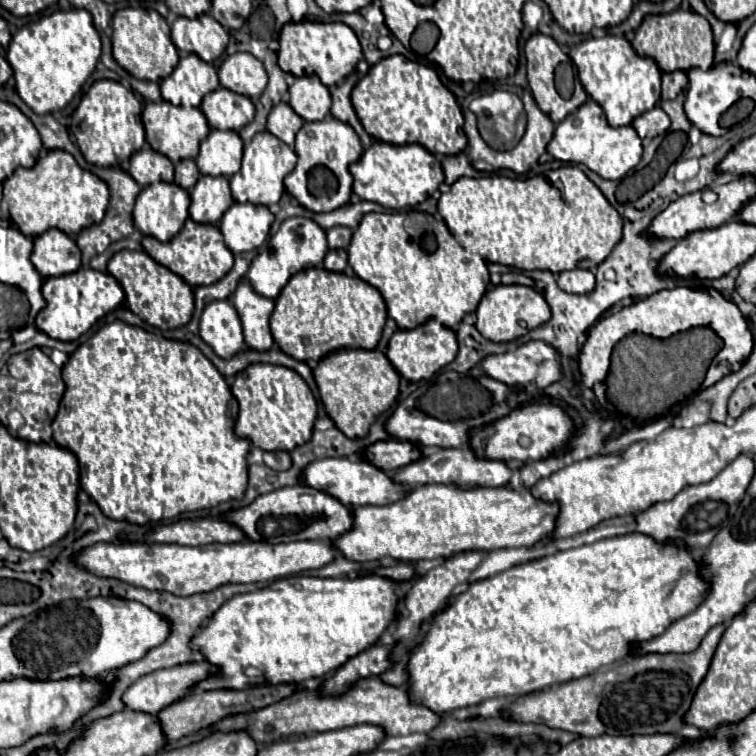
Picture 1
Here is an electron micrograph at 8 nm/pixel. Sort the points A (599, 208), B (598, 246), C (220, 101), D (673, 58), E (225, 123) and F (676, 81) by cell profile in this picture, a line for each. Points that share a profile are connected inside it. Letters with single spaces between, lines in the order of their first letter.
A B
C E
D
F

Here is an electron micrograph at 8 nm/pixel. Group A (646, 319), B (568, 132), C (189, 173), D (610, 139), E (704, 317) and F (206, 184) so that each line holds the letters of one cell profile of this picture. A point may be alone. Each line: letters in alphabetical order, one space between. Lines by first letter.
A E
B D
C
F

